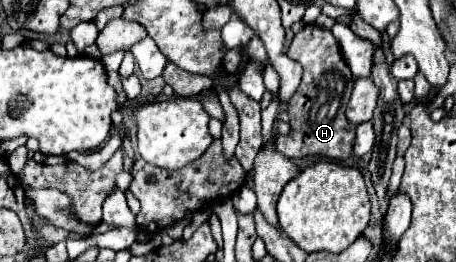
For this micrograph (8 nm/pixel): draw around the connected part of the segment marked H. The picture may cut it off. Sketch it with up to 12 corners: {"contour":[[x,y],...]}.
{"contour":[[306,25],[290,43],[304,75],[288,103],[286,157],[348,159],[354,87],[334,35]]}

